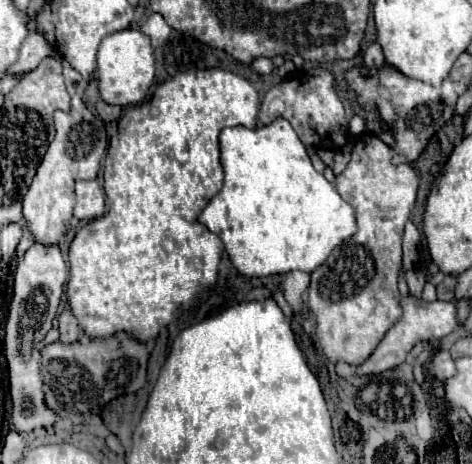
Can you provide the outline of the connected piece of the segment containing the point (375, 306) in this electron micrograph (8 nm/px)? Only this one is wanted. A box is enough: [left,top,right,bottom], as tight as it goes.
[309,134,419,366]

